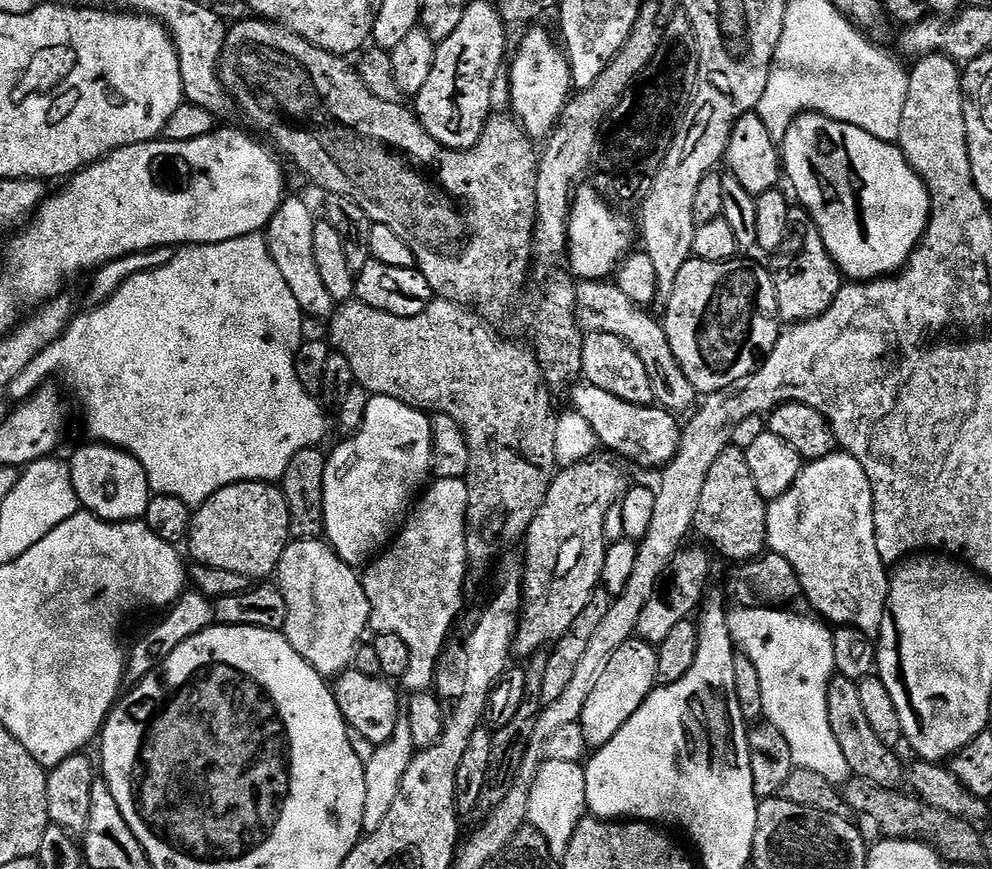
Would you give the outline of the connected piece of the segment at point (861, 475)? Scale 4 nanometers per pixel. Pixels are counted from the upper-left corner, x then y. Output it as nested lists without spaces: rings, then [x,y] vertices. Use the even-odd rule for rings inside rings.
[[[837,450],[826,458],[805,463],[790,490],[768,504],[766,534],[771,552],[786,558],[786,562],[794,566],[803,599],[812,603],[813,613],[821,612],[816,614],[833,625],[851,626],[873,638],[879,637],[890,572],[878,554],[872,487],[858,458]]]

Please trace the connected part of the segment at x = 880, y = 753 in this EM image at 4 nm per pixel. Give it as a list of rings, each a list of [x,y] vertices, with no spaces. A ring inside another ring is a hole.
[[[833,675],[832,681],[828,683],[828,693],[826,694],[826,710],[830,714],[830,730],[834,730],[834,738],[838,738],[838,746],[842,746],[842,754],[846,757],[849,773],[853,777],[874,782],[880,788],[896,788],[905,779],[906,772],[900,768],[900,760],[895,755],[893,749],[887,748],[885,744],[874,734],[874,729],[870,727],[870,722],[866,722],[866,713],[862,711],[862,698],[858,698],[860,689],[857,681],[846,678],[845,676]]]

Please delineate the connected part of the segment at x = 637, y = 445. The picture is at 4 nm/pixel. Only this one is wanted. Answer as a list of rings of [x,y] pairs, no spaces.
[[[587,382],[577,383],[571,392],[571,407],[582,414],[586,422],[590,422],[590,430],[594,430],[597,441],[603,447],[605,444],[609,448],[609,453],[618,452],[644,468],[655,470],[663,469],[678,454],[682,424],[676,421],[679,419],[667,408],[652,404],[631,404]]]

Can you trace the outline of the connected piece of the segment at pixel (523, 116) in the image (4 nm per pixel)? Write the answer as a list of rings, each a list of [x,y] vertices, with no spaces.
[[[534,26],[522,40],[510,64],[511,109],[534,140],[545,139],[559,123],[561,110],[572,94],[572,74],[567,53],[544,28]]]

